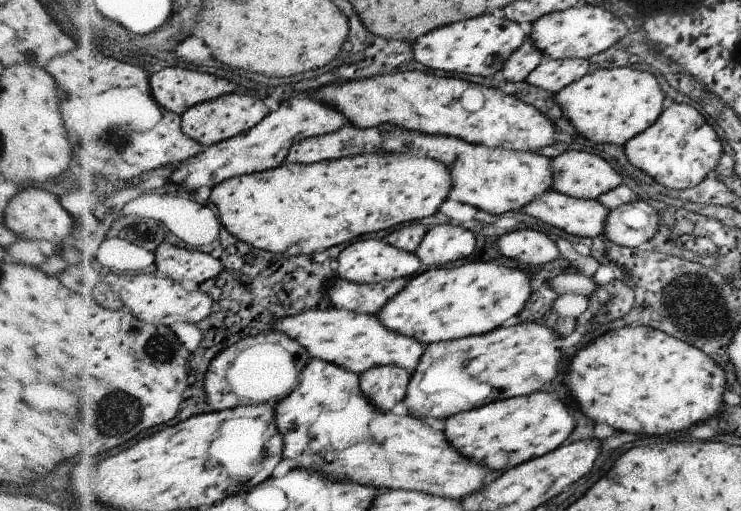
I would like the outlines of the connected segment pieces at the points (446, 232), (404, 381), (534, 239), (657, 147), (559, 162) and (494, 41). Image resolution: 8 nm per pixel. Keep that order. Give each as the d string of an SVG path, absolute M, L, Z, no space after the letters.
M452 224L436 225L428 235L422 239L420 246L416 250L416 255L426 266L438 266L438 268L450 266L451 262L458 262L468 258L476 248L476 236L470 230L454 226Z
M382 365L361 374L362 392L379 408L390 411L408 392L412 374L398 365Z
M532 228L506 233L496 244L502 256L526 266L543 266L559 257L557 244L546 234Z
M672 103L644 132L623 145L630 164L666 188L692 188L711 176L722 154L721 140L706 118L687 103Z
M574 149L552 159L553 189L577 199L597 199L622 185L620 174L600 156Z
M491 13L448 24L446 28L436 28L422 36L420 44L414 42L414 58L432 70L444 70L450 74L466 74L466 76L498 76L502 67L508 62L510 55L517 51L528 36L522 31L519 23L506 17L497 18Z

